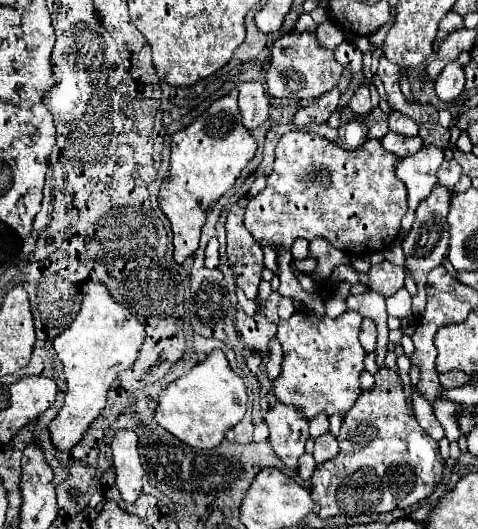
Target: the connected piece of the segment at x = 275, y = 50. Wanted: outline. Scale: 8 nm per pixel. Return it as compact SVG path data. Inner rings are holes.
M289 33L271 45L271 67L265 75L265 81L271 97L319 99L339 83L341 75L343 65L335 61L333 51L323 51L317 47L315 33Z

